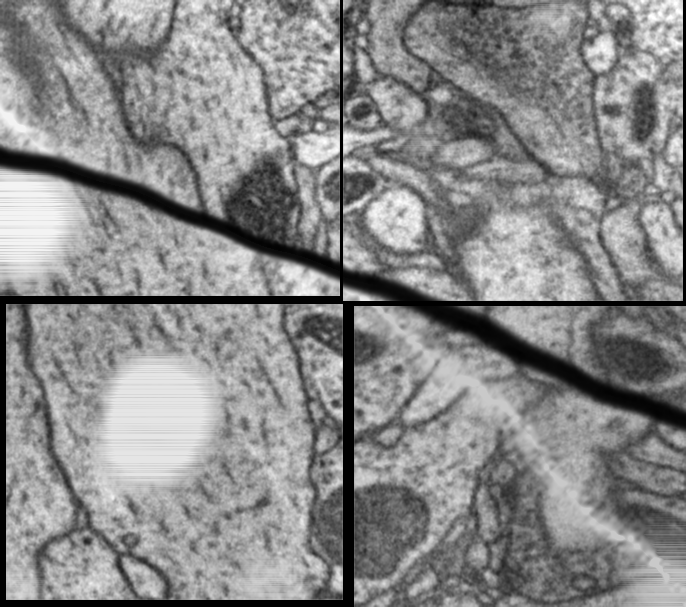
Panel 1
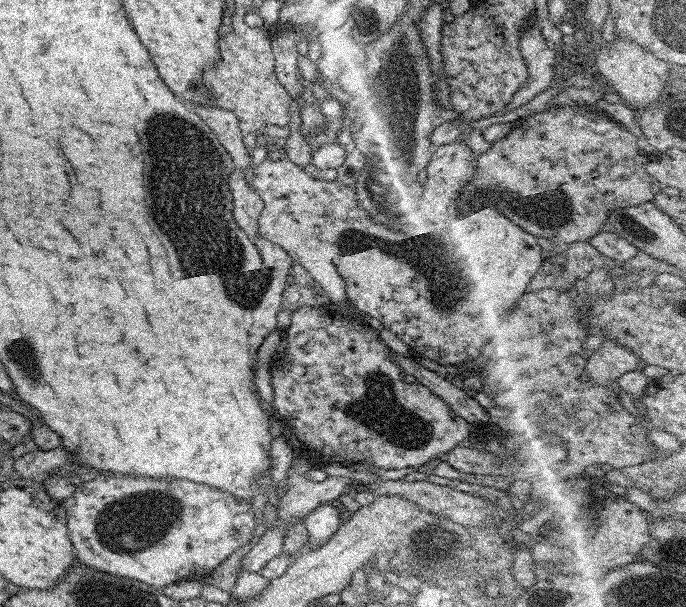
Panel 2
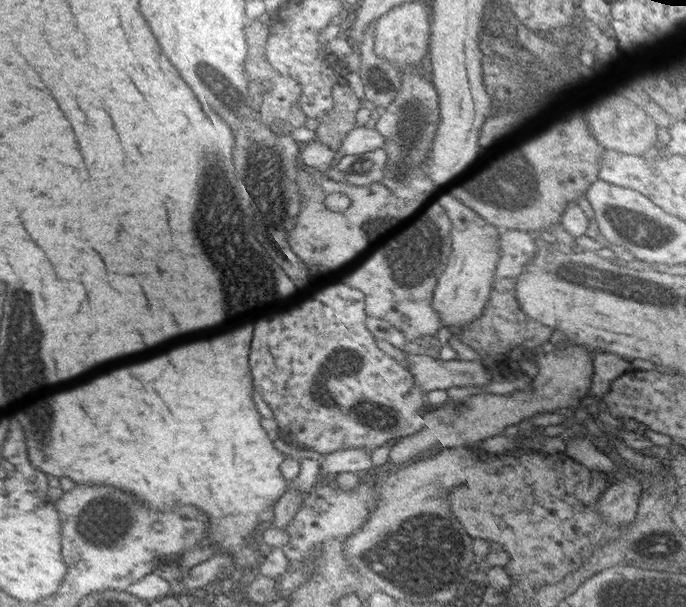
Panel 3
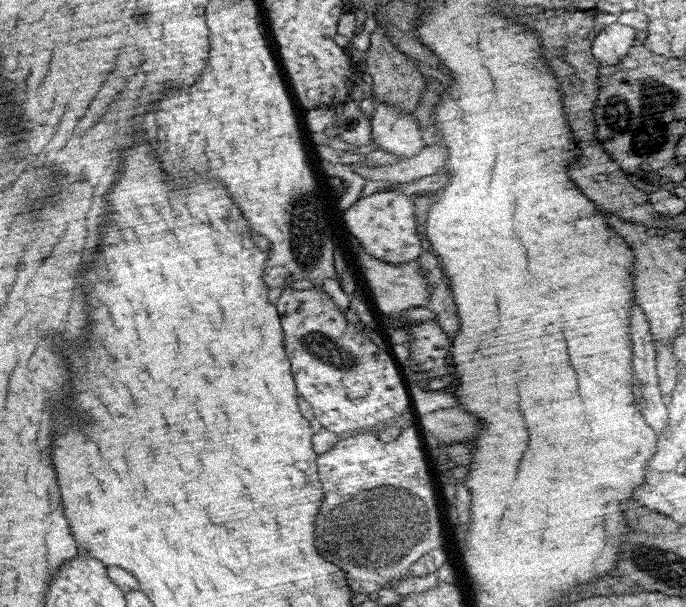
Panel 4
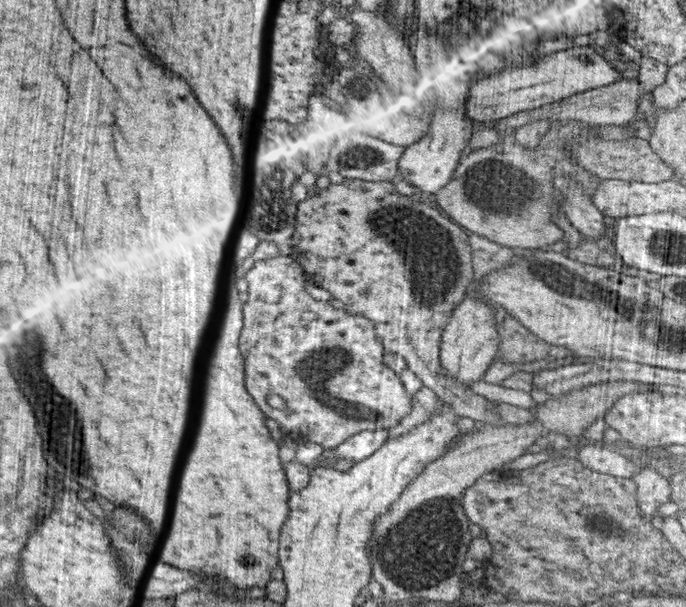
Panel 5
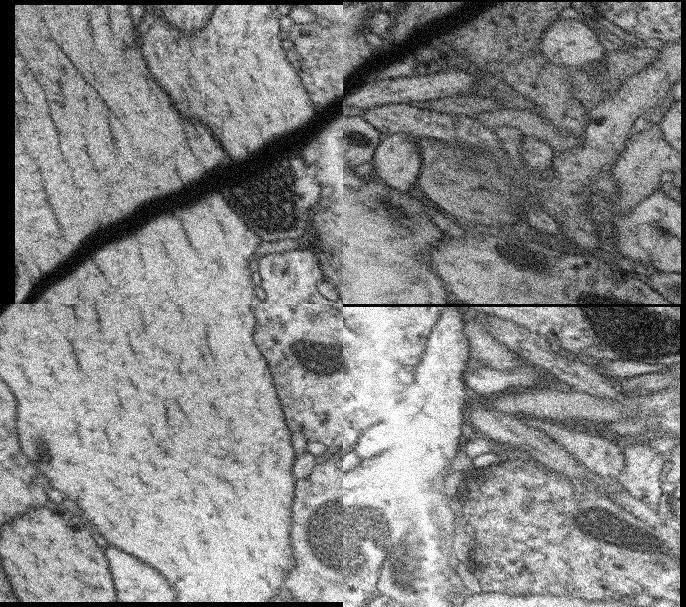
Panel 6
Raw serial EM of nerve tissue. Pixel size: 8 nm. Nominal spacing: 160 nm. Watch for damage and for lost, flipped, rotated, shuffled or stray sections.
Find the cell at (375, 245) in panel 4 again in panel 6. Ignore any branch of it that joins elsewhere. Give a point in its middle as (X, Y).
(396, 161)

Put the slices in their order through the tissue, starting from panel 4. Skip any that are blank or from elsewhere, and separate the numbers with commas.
4, 1, 6, 5, 3, 2

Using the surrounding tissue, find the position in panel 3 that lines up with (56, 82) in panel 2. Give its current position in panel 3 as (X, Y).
(83, 92)

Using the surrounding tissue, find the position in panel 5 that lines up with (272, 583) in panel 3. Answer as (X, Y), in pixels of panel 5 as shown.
(272, 577)

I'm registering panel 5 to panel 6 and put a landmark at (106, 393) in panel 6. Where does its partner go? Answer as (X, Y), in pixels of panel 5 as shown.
(141, 399)

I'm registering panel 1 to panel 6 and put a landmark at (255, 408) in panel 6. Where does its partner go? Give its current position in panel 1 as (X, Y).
(278, 395)

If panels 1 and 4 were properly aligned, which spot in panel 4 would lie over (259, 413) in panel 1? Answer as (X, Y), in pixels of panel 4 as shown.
(252, 427)

